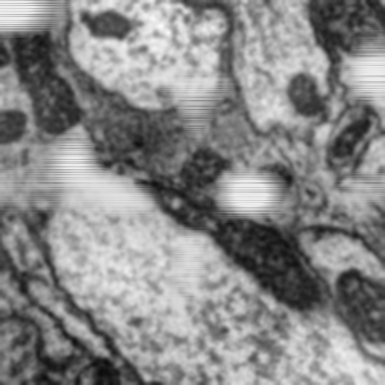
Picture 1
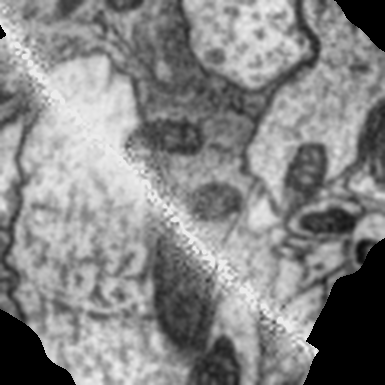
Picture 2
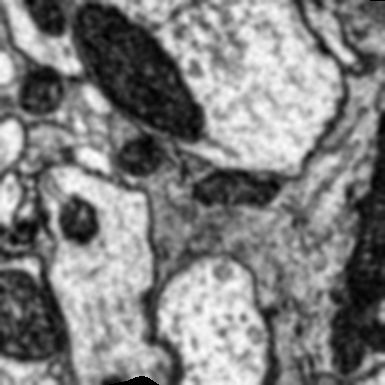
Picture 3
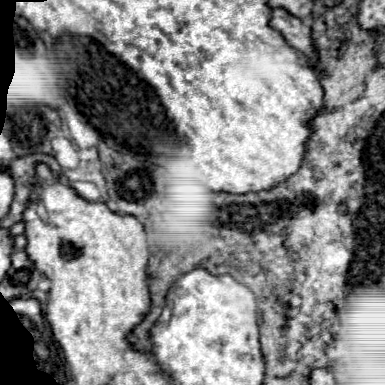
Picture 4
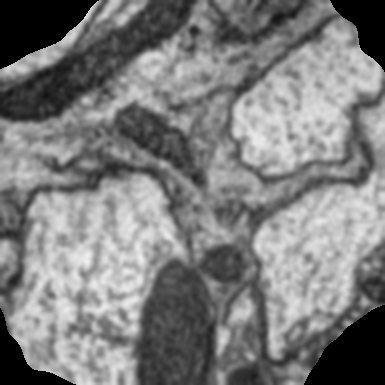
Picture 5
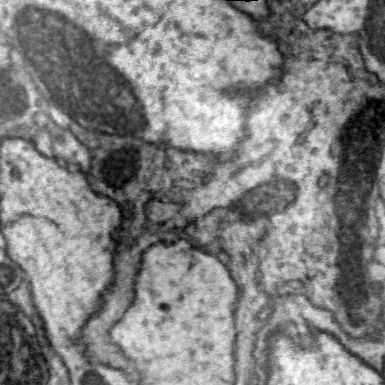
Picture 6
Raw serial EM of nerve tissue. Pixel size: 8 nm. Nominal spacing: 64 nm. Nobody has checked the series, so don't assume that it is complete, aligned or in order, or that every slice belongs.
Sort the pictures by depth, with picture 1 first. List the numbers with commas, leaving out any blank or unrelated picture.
1, 2, 3, 4, 5, 6

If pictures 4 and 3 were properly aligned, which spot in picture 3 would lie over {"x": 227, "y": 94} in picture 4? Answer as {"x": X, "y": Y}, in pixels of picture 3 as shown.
{"x": 241, "y": 67}

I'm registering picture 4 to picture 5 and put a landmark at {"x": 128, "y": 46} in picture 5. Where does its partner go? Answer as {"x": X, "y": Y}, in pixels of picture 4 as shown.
{"x": 364, "y": 249}

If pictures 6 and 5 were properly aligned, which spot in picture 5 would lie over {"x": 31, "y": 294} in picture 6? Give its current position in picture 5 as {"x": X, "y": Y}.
{"x": 373, "y": 253}

